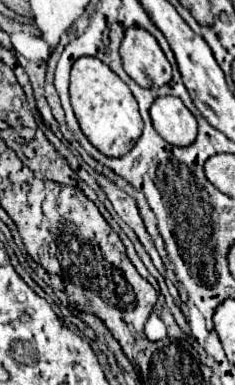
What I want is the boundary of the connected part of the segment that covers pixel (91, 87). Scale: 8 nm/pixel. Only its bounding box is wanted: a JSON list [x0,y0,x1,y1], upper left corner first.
[71,57,143,157]

